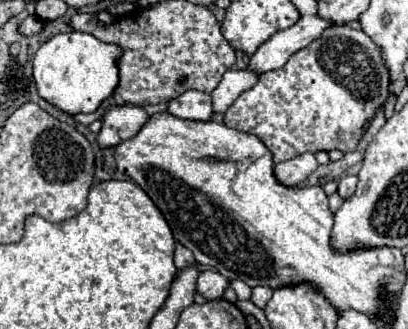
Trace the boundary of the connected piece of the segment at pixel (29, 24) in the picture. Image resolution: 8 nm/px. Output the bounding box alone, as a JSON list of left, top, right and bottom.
[18,16,44,36]

